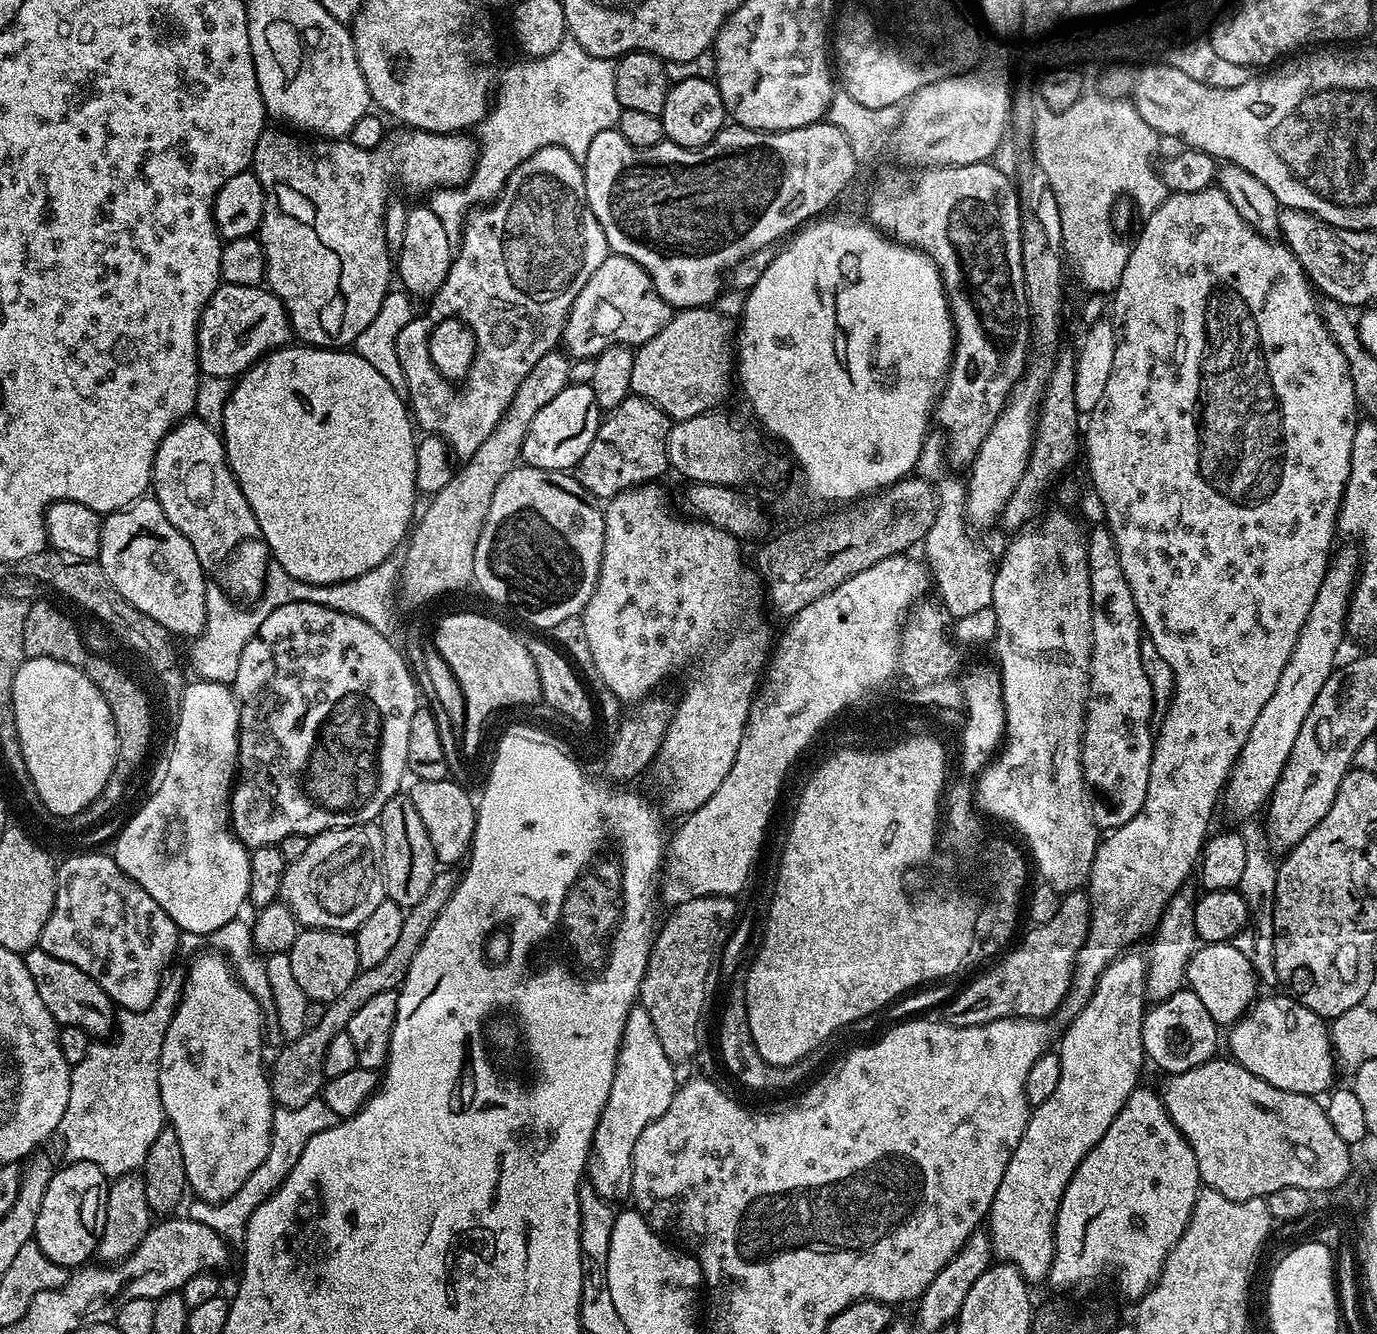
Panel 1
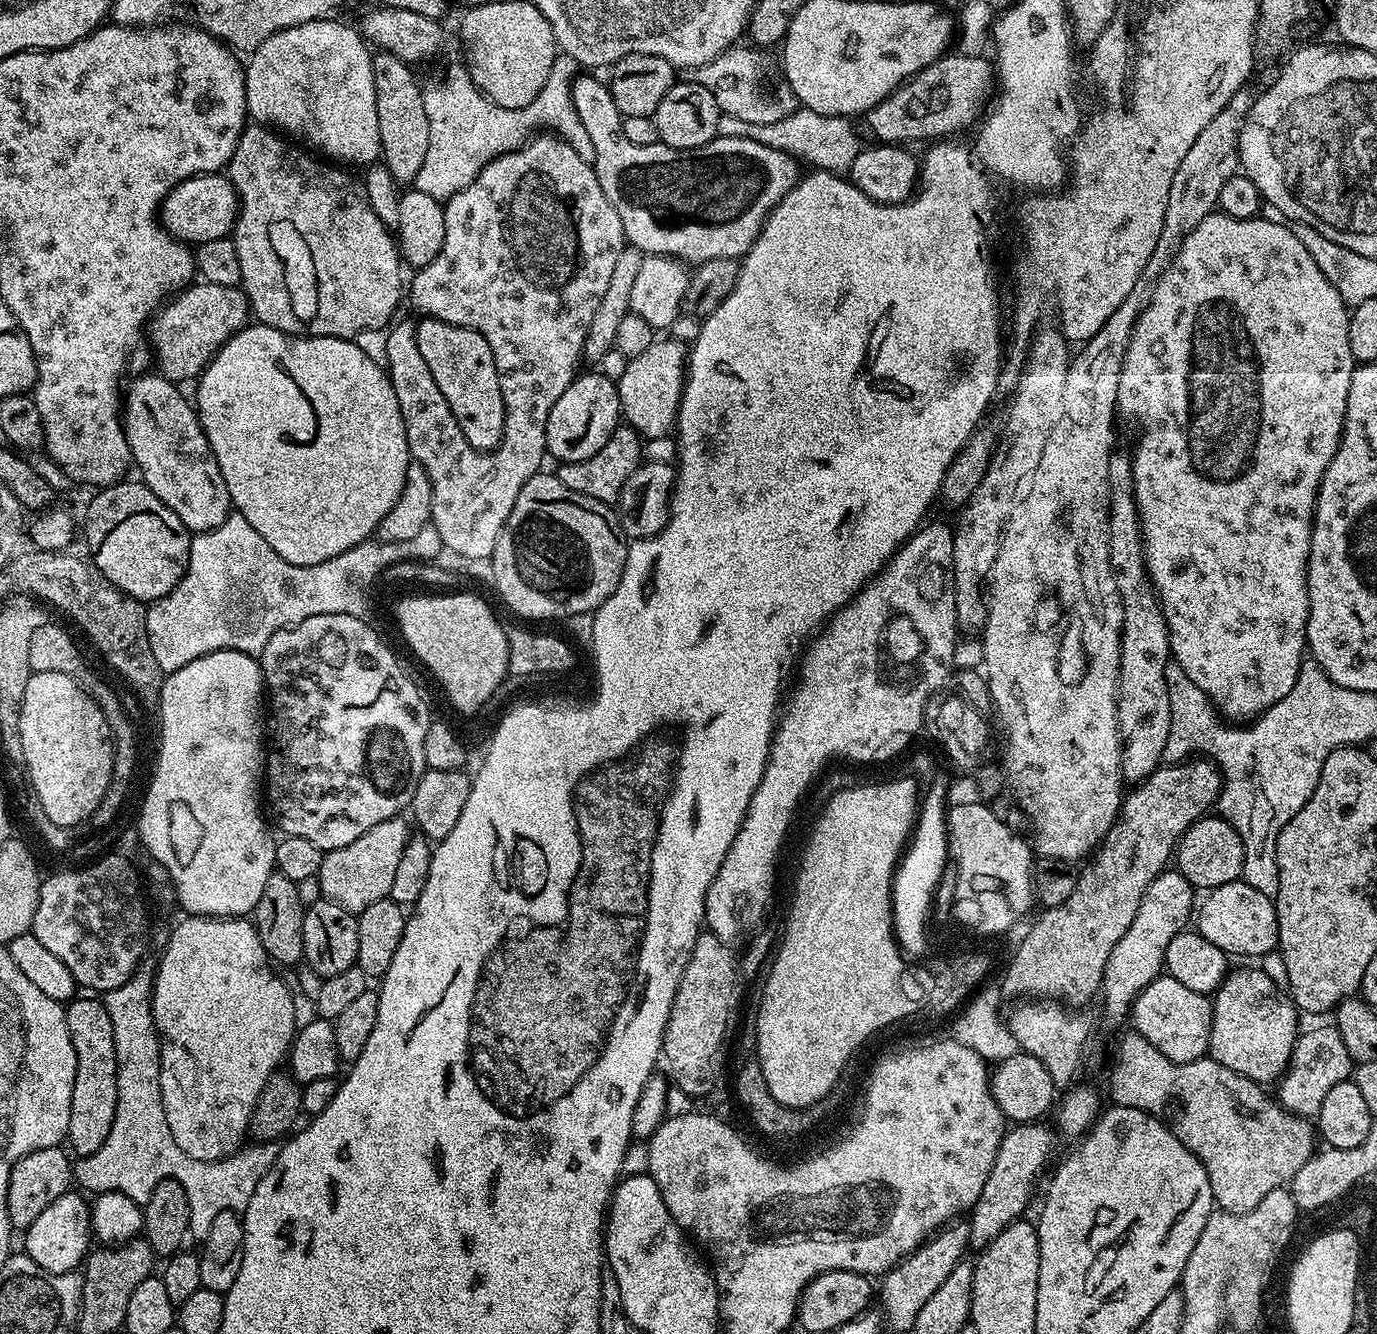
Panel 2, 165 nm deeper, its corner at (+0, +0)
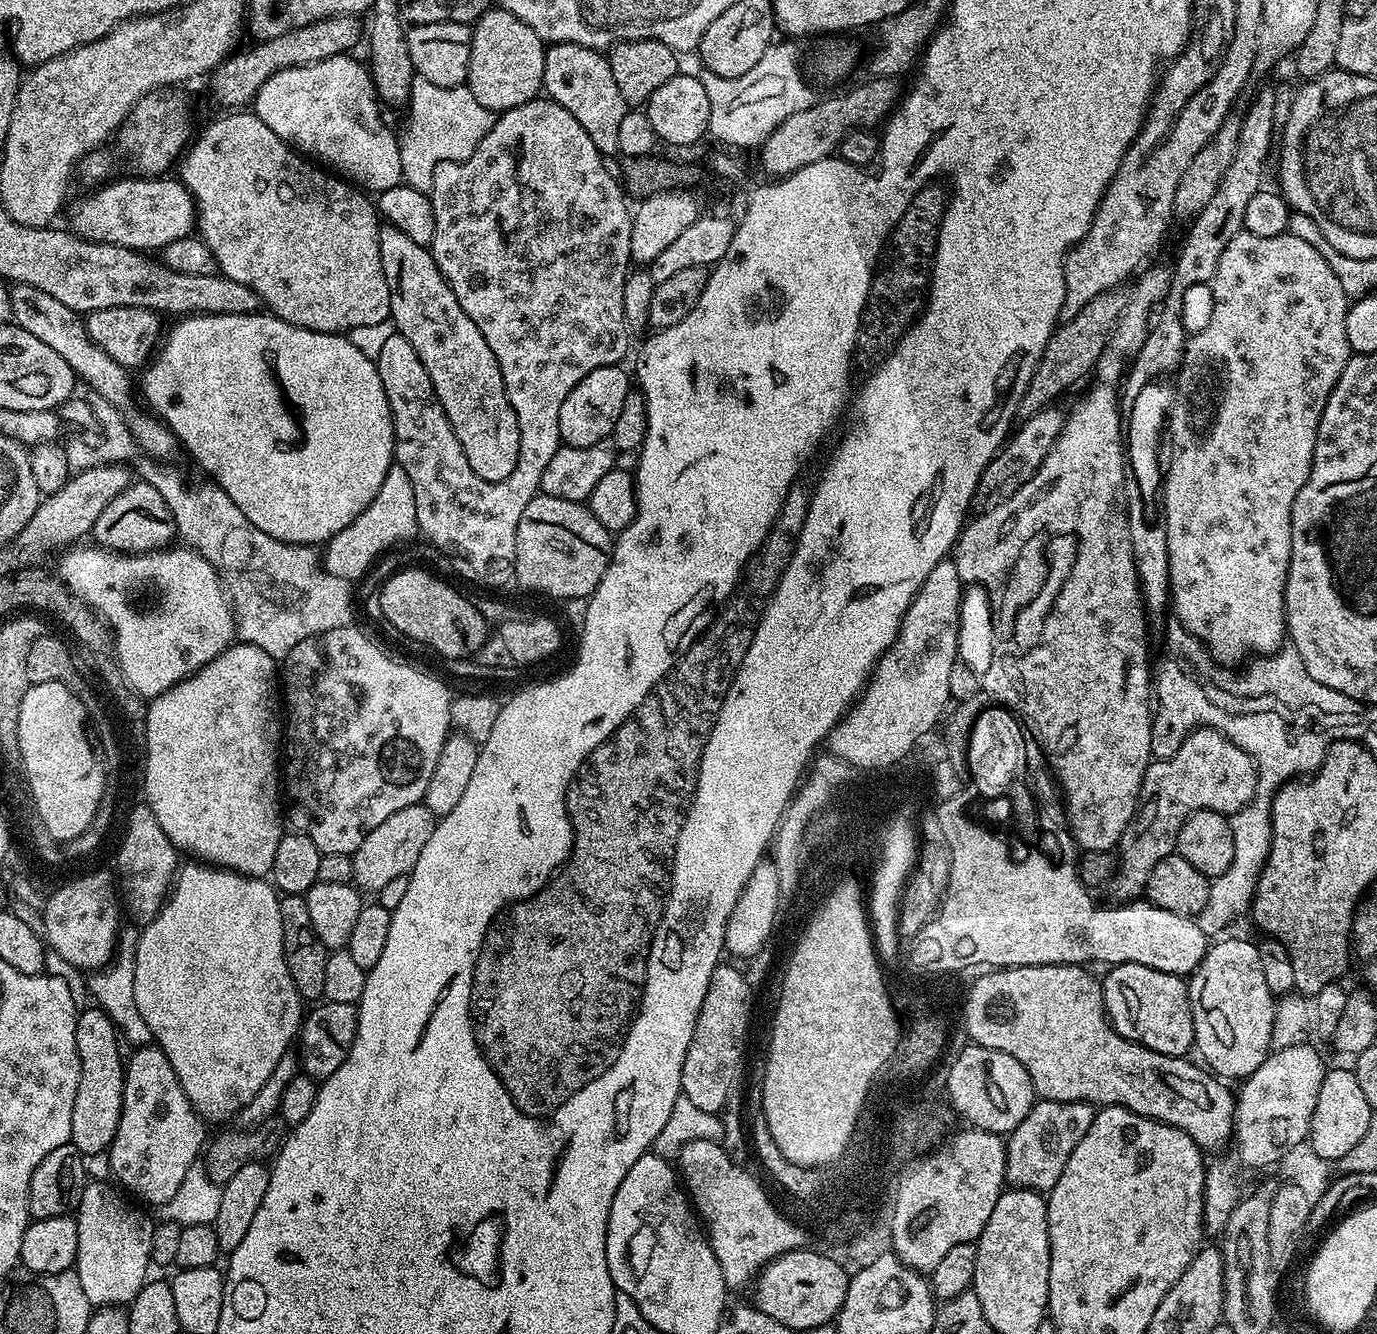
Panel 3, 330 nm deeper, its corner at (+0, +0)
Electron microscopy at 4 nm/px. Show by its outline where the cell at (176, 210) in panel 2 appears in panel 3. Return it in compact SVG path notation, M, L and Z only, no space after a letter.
M176 178L132 179L136 180L113 179L97 187L100 189L93 196L78 201L72 208L71 231L81 240L96 240L100 244L117 244L137 250L162 250L170 242L178 242L178 238L193 235L198 213L196 201L185 184Z

